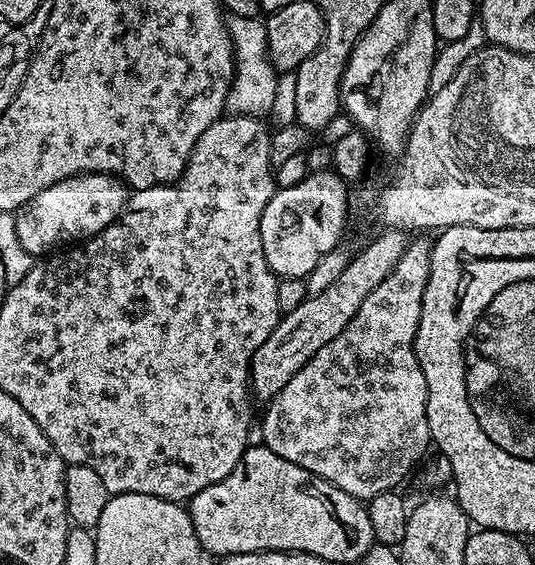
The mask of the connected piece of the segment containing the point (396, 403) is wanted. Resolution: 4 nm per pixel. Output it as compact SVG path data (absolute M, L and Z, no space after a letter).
M412 239L408 243L405 254L401 254L401 258L393 266L393 270L385 278L385 282L381 282L381 286L377 286L377 290L373 290L373 294L369 294L369 298L365 298L365 302L361 302L361 310L357 310L357 314L353 314L353 322L349 322L349 326L345 326L345 330L341 330L341 334L337 334L337 338L333 338L333 342L321 346L321 350L317 350L317 354L313 354L313 358L309 362L305 362L305 366L301 366L301 370L297 370L297 374L293 374L293 378L289 378L288 384L281 386L279 393L266 405L267 413L263 416L262 443L269 450L273 450L273 454L281 454L281 458L294 464L300 464L305 470L325 478L341 490L345 490L345 494L355 496L364 502L372 500L382 492L398 489L400 487L398 484L402 482L403 476L409 475L414 470L415 463L426 454L427 447L430 449L433 444L427 421L425 374L421 374L421 366L417 362L415 353L415 335L417 326L421 322L421 302L425 294L425 286L429 282L431 245L430 239Z

